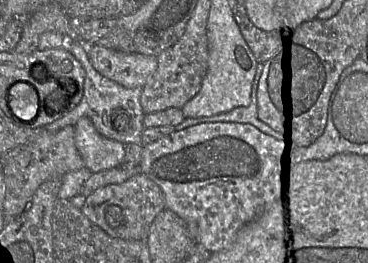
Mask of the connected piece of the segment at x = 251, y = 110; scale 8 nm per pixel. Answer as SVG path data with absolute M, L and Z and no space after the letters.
M256 78L252 83L251 94L250 94L250 103L246 107L237 107L231 111L221 113L218 115L213 115L209 117L200 117L200 118L185 118L183 122L175 126L175 130L179 131L190 126L194 126L201 123L215 123L215 122L234 122L234 123L244 123L250 124L258 129L260 132L269 136L278 144L288 148L288 146L283 143L281 136L276 134L268 125L260 121L257 117L257 88L260 78Z

